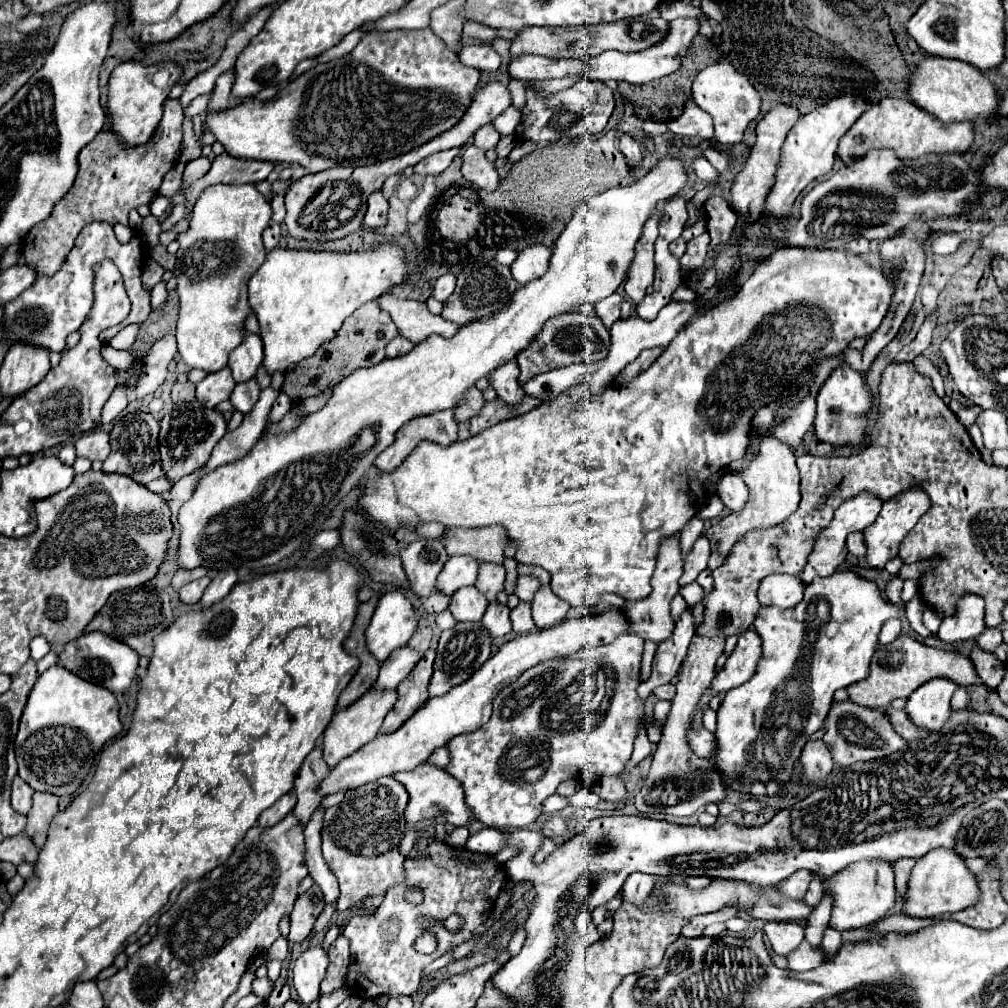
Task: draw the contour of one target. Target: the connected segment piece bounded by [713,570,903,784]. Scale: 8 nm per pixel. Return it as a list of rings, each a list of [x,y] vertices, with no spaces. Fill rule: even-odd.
[[[843,570],[835,572],[833,576],[813,580],[805,588],[803,600],[789,610],[763,606],[753,624],[763,640],[759,668],[747,684],[729,690],[721,702],[721,708],[717,710],[717,754],[713,764],[719,768],[719,772],[723,776],[733,774],[753,778],[763,784],[767,784],[771,778],[775,778],[779,784],[787,784],[805,746],[807,738],[803,736],[809,736],[823,726],[833,702],[831,694],[835,690],[847,688],[869,674],[869,664],[879,644],[877,636],[885,620],[899,614],[903,614],[903,608],[887,602],[879,586],[873,580],[859,576],[855,570]]]

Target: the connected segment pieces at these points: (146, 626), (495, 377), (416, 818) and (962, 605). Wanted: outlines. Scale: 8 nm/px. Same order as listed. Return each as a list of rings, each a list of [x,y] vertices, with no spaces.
[[[159,574],[153,580],[145,582],[143,586],[113,592],[109,596],[107,604],[87,624],[85,634],[87,632],[103,632],[103,634],[107,634],[107,636],[111,636],[123,644],[129,644],[139,656],[151,658],[155,636],[159,636],[173,622],[173,612],[171,612],[167,590],[169,590],[169,578]]]
[[[515,360],[503,364],[503,368],[499,368],[499,372],[493,372],[489,376],[489,382],[495,388],[495,392],[509,406],[521,404],[521,400],[525,396],[523,394],[523,388],[519,388],[517,376],[519,376],[519,368],[517,368],[517,362]]]
[[[423,762],[411,772],[393,774],[393,778],[397,782],[401,782],[405,786],[405,790],[409,792],[409,804],[405,808],[405,820],[409,824],[417,824],[421,820],[433,818],[441,810],[449,824],[453,824],[453,826],[469,826],[473,814],[471,814],[471,808],[463,802],[463,790],[459,788],[459,782],[455,782],[455,778],[451,774],[447,774],[443,768],[439,768],[439,766],[431,764],[431,762]]]
[[[967,594],[959,600],[957,612],[949,618],[943,618],[939,626],[939,640],[943,642],[959,642],[959,640],[973,640],[985,630],[985,604],[983,598],[975,594]]]

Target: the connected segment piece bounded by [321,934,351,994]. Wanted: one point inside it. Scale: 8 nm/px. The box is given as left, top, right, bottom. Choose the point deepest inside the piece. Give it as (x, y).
(339, 956)

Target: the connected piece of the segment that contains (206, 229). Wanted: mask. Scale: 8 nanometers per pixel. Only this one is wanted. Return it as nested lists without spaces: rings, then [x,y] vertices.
[[[215,184],[201,192],[197,198],[189,228],[177,234],[177,266],[173,270],[177,278],[177,296],[179,296],[179,320],[177,320],[177,348],[181,360],[191,368],[201,368],[205,372],[217,372],[227,366],[225,352],[231,352],[241,344],[241,328],[245,316],[251,312],[247,304],[247,282],[259,270],[265,260],[265,250],[261,242],[263,230],[269,226],[271,206],[255,184]]]

